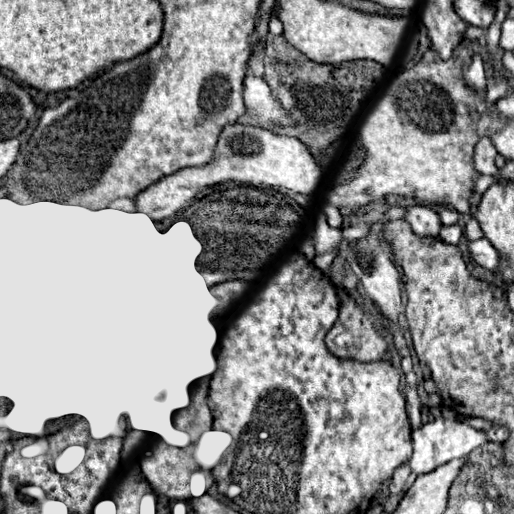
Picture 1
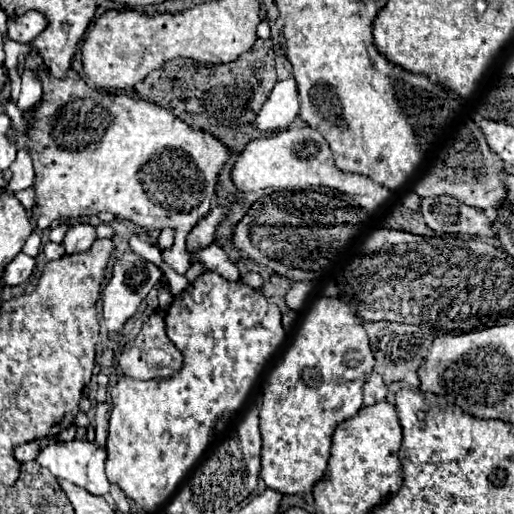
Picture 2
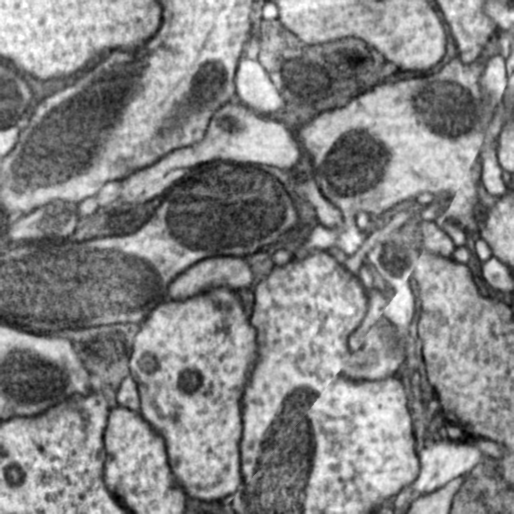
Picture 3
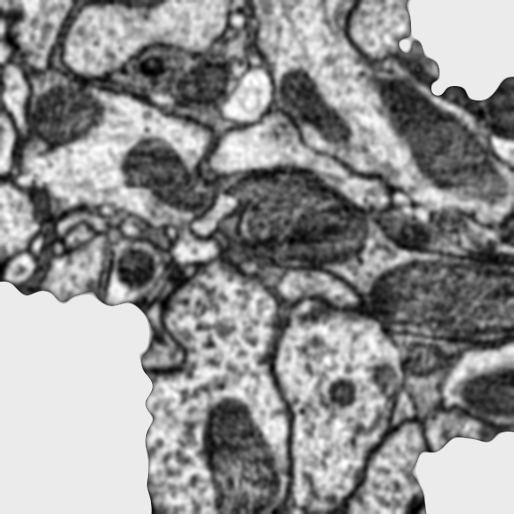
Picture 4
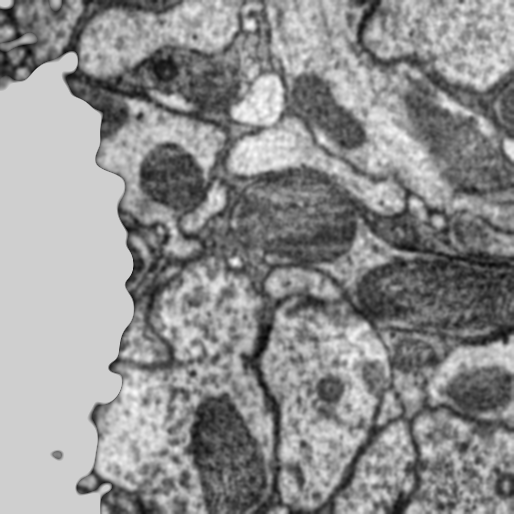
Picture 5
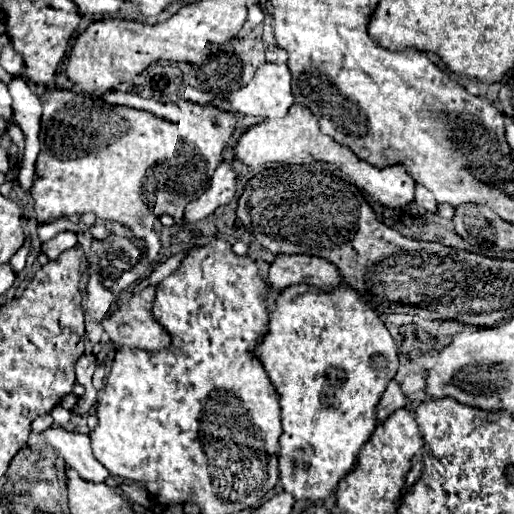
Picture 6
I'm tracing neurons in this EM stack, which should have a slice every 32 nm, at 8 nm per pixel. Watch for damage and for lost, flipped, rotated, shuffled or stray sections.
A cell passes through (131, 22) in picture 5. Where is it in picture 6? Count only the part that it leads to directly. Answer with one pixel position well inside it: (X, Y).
(113, 51)

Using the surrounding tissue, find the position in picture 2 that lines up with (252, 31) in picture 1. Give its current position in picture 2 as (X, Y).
(285, 35)

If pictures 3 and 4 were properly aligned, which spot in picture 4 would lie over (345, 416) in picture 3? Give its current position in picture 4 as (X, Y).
(174, 409)

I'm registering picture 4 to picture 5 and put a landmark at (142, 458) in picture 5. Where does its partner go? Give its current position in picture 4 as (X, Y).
(154, 461)

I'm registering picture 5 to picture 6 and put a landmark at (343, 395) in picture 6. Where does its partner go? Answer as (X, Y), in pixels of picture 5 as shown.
(338, 406)

